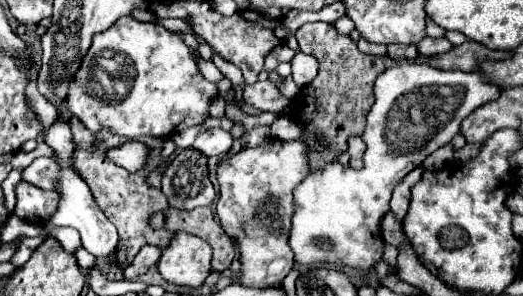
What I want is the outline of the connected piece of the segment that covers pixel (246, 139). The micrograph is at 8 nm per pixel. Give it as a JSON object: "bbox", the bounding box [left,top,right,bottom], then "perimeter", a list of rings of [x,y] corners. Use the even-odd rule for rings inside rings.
{"bbox":[242,127,270,147],"perimeter":[[[254,127],[242,137],[242,147],[254,147],[260,145],[264,139],[270,137],[270,127]]]}

